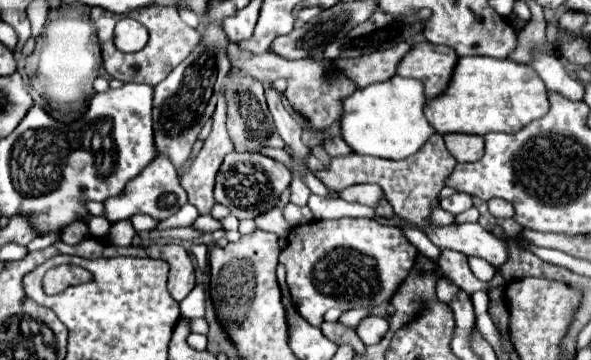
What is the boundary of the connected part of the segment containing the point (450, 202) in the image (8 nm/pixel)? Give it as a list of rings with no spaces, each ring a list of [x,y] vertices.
[[[451,194],[451,196],[443,198],[443,200],[439,202],[439,206],[441,206],[443,210],[451,212],[451,214],[461,214],[461,212],[465,212],[467,208],[471,208],[473,202],[471,202],[471,196],[469,196],[469,194]]]

